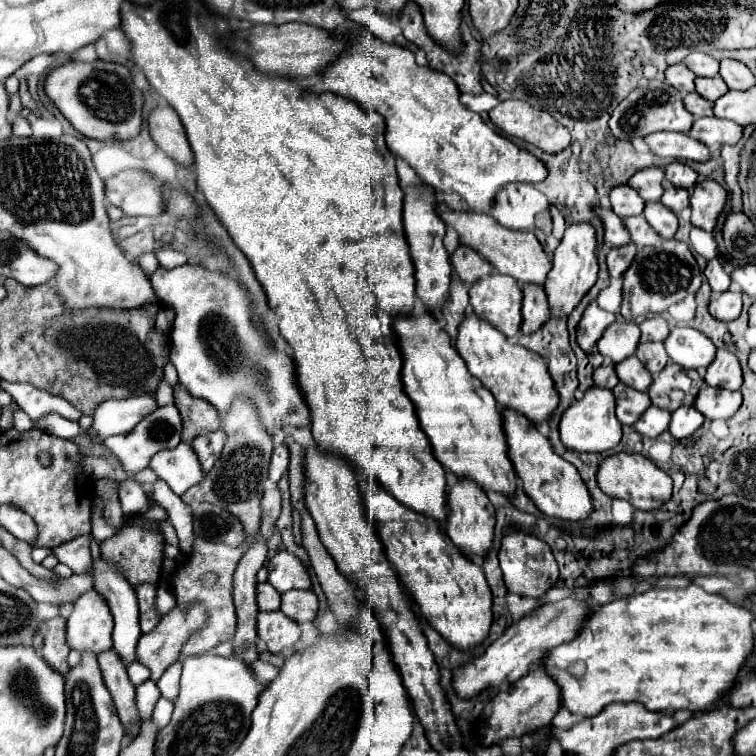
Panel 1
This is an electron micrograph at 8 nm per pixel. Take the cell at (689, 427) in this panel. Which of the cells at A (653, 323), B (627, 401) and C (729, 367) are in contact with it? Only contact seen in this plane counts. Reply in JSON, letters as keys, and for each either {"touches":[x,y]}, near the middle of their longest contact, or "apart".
{"A":"apart","B":"apart","C":"apart"}

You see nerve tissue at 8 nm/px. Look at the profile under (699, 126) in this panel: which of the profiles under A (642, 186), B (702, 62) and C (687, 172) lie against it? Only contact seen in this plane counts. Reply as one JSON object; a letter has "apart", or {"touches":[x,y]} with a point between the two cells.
{"A":"apart","B":"apart","C":"apart"}

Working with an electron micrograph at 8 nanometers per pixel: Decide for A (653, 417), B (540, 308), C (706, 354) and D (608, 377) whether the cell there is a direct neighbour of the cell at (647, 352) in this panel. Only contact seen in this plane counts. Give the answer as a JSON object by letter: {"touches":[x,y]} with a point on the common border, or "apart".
{"A":"apart","B":"apart","C":{"touches":[667,352]},"D":"apart"}

